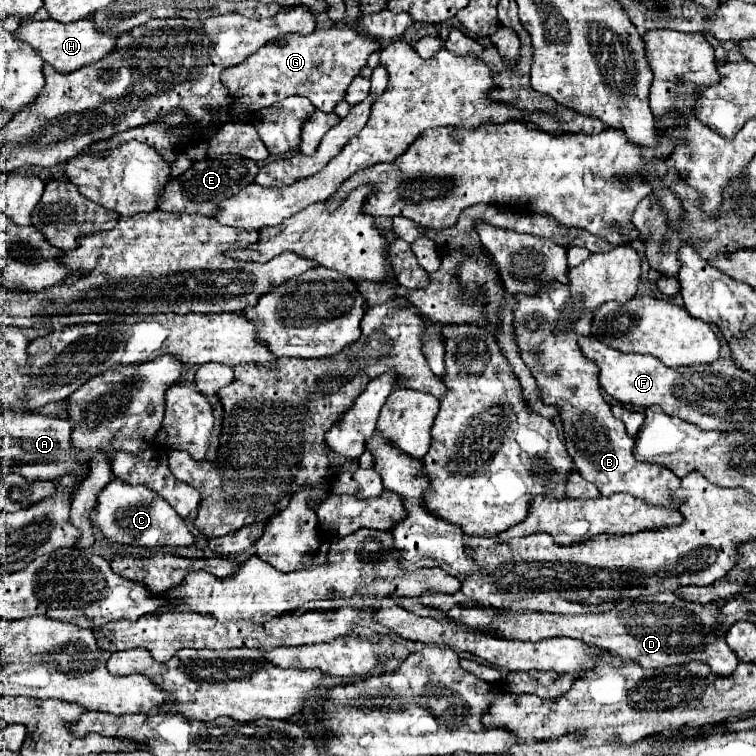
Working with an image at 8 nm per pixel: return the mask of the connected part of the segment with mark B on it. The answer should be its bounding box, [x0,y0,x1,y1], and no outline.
[514,246,680,504]

